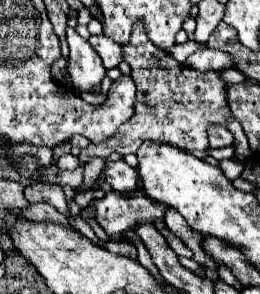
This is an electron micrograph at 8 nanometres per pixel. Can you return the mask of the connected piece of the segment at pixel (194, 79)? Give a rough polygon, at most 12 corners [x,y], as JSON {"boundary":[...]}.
{"boundary":[[143,19],[123,47],[133,117],[81,159],[135,153],[143,139],[205,151],[231,109],[219,71],[177,63]]}

